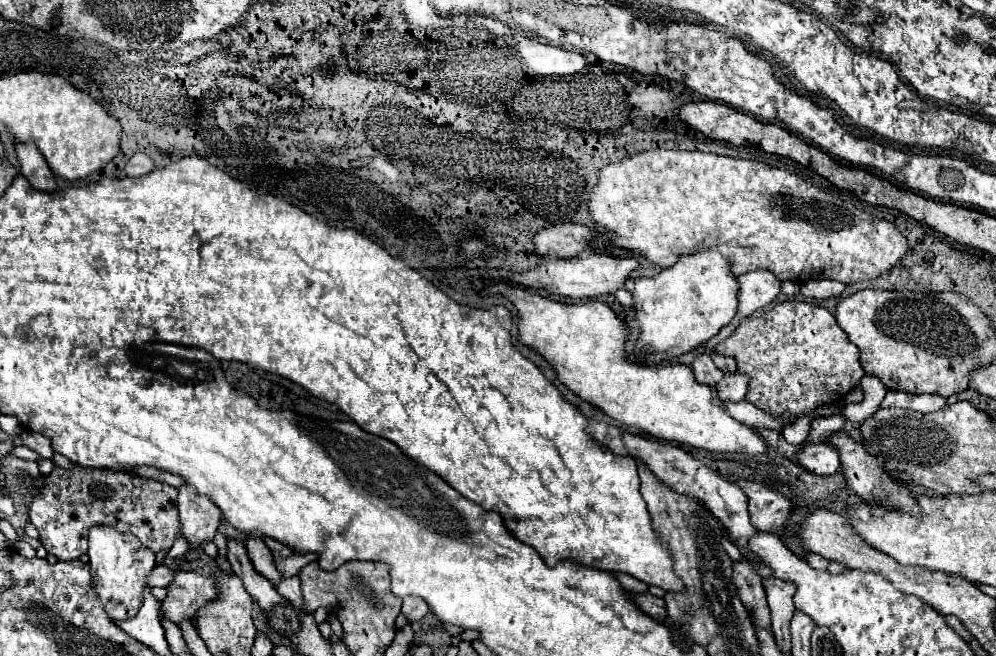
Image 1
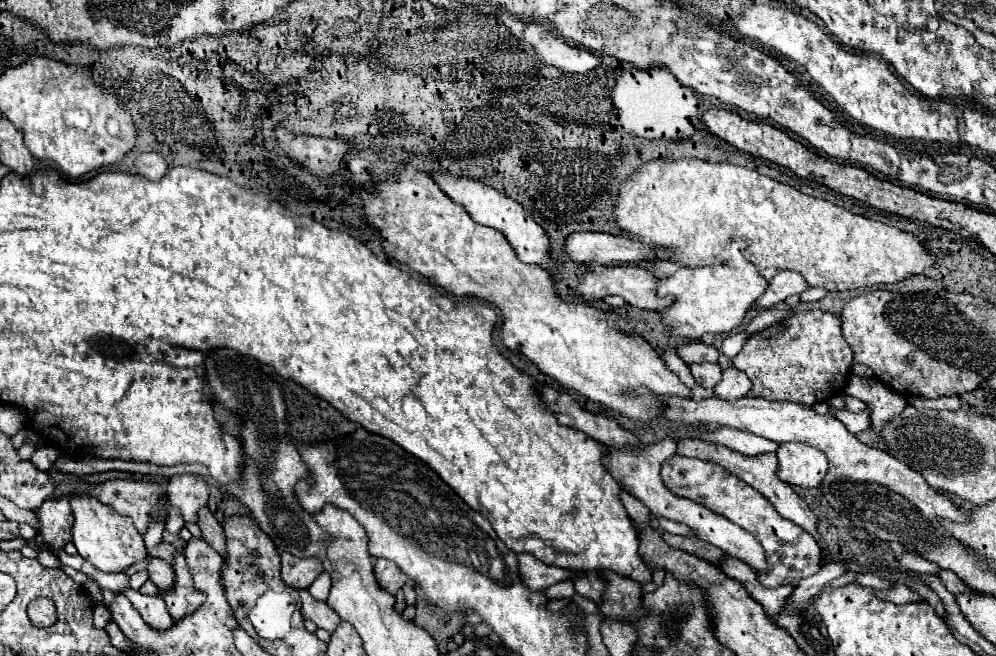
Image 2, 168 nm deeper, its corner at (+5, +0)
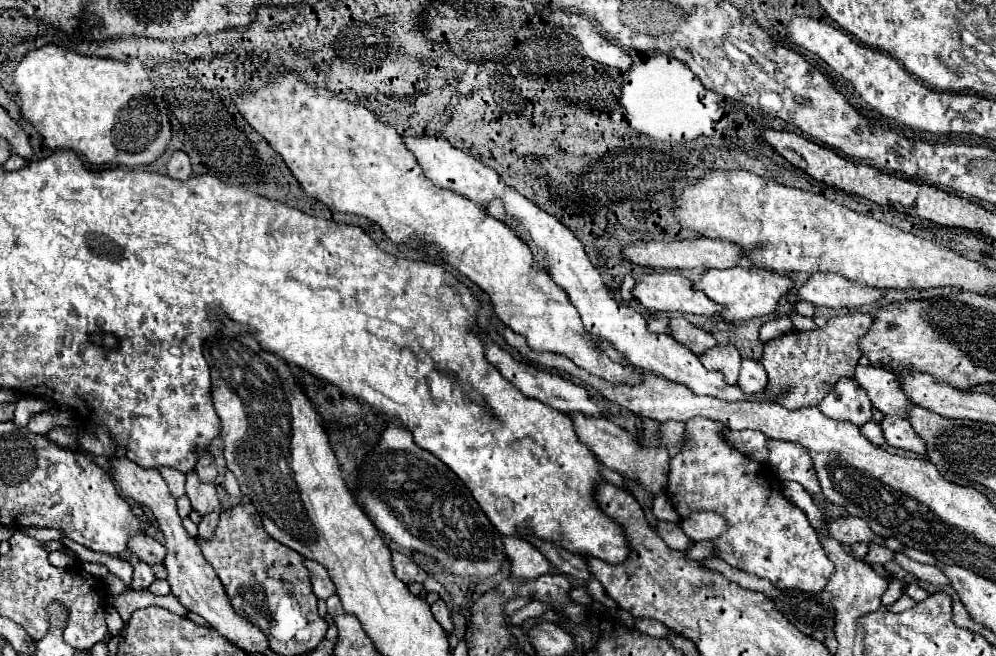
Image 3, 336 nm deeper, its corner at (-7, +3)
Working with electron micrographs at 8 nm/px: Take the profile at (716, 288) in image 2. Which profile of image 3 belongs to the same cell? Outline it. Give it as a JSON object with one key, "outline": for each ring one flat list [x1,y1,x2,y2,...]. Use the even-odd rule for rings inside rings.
{"outline":[[732,267,732,269,708,269,702,275,702,281,698,281,696,285,702,293,706,293,708,299,716,301,718,305,724,305,720,317,724,317,726,321,742,321,774,313,780,297,794,287,794,281,786,275,758,267]]}

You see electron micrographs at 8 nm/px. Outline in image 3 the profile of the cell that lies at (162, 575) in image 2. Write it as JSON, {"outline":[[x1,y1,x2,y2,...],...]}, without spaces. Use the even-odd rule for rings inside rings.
{"outline":[[136,533,132,535,132,539,128,539,128,547,132,553,138,555,140,561,154,565,154,563,162,563,166,557,166,549,164,545,160,545,156,539,152,539,146,533]]}

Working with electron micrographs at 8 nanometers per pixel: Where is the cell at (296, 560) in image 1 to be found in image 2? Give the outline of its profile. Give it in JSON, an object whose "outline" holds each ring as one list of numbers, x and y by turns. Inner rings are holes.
{"outline":[[280,553,281,578,292,588,308,588,314,578,322,572,322,562,318,558,296,558,289,553]]}

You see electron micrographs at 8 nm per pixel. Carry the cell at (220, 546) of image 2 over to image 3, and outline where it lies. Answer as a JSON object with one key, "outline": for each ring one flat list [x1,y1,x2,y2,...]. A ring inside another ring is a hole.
{"outline":[[194,471,186,473,186,495,192,501,192,507,204,515,220,509,220,501,212,483,202,483]]}

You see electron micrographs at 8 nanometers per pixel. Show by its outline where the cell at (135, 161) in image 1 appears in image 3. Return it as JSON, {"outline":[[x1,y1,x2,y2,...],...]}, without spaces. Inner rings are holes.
{"outline":[[176,151,172,155,172,159,168,161,166,165,166,173,172,177,172,179,188,179,192,175,192,165,190,165,190,157,184,153,184,151]]}

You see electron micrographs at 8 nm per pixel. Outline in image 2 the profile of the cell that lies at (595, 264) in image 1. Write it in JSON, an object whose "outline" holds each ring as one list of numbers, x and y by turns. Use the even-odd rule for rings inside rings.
{"outline":[[596,266,582,274,582,280,576,286,574,296,582,296,584,302,590,302,590,300,604,300,606,296,616,294,616,296,622,296,632,306,638,306,644,310,664,310,672,302,672,298,658,298,654,288,656,288,656,278,640,266,608,266,608,268]]}

